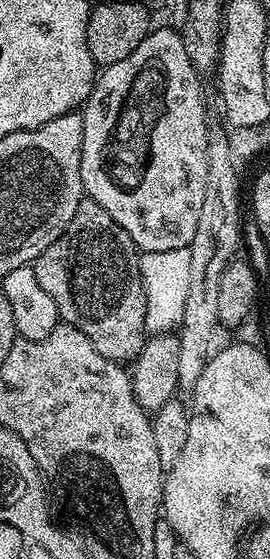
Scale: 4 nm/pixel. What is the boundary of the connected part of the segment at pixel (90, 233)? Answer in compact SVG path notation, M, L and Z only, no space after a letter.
M83 199L60 239L49 245L32 265L40 287L56 302L59 318L84 331L100 355L119 363L133 362L148 340L146 292L141 276L130 277L133 249L128 231L119 227L100 203Z

